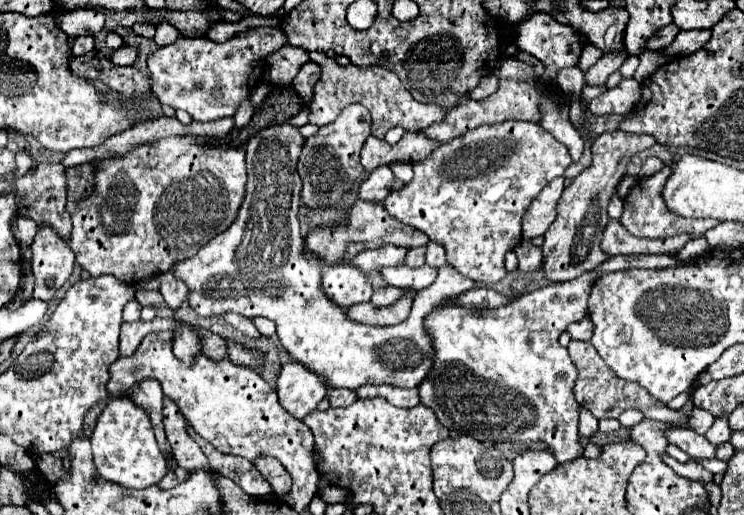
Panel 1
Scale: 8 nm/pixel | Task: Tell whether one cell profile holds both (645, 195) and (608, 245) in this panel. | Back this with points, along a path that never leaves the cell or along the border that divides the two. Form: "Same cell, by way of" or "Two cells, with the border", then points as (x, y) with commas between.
Two cells, with the border (620, 220), (624, 228), (632, 236), (664, 239), (685, 234), (690, 235), (691, 238)

